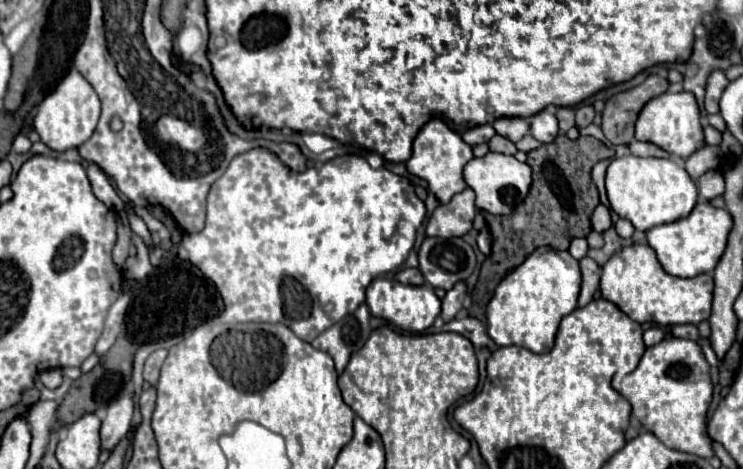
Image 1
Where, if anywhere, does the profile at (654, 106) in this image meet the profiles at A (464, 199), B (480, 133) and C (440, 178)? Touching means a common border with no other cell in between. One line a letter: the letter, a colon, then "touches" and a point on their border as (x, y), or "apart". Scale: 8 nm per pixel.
A: apart
B: apart
C: apart

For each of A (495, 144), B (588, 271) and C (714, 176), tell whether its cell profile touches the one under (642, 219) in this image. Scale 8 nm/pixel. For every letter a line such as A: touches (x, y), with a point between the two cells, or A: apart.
A: apart
B: apart
C: touches (697, 190)

